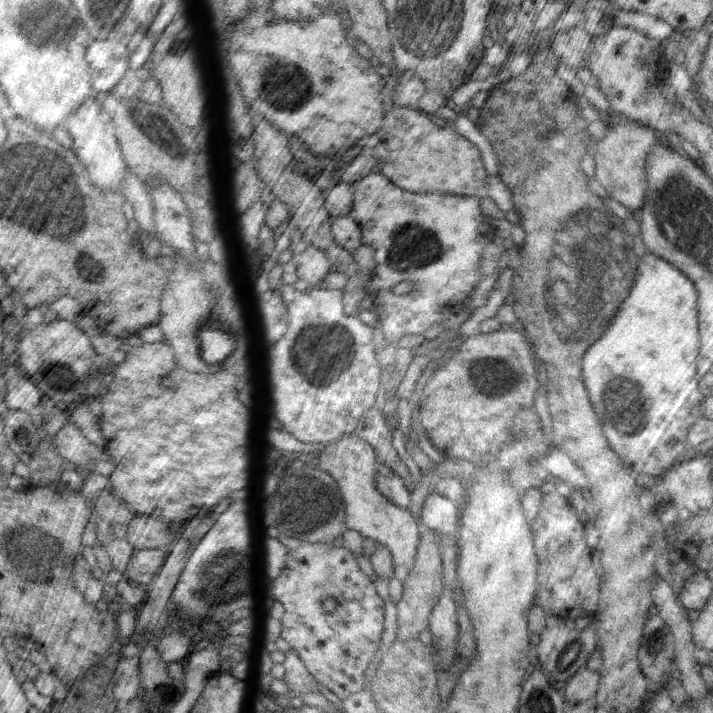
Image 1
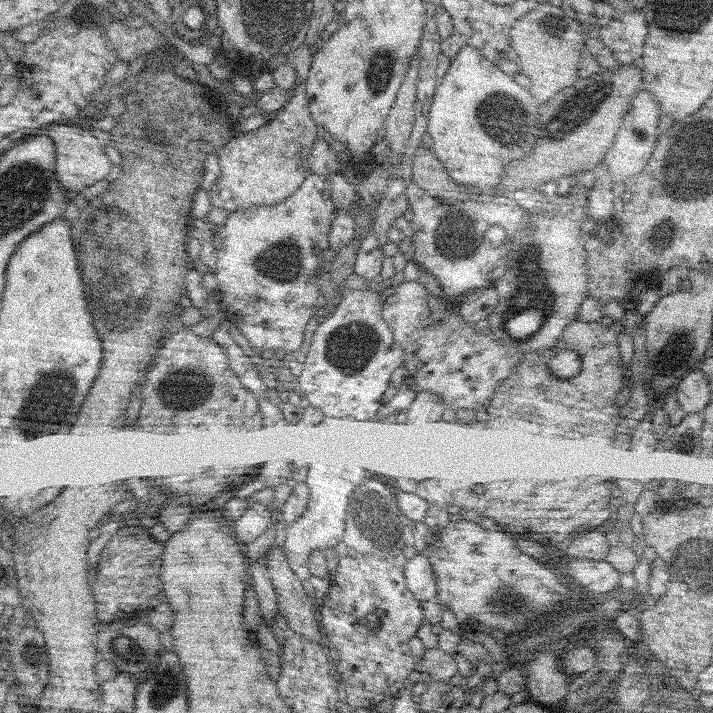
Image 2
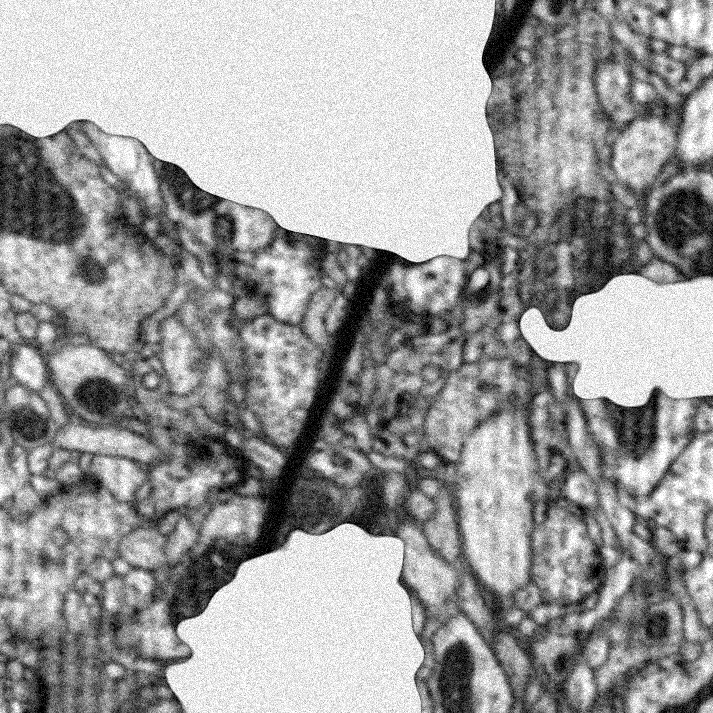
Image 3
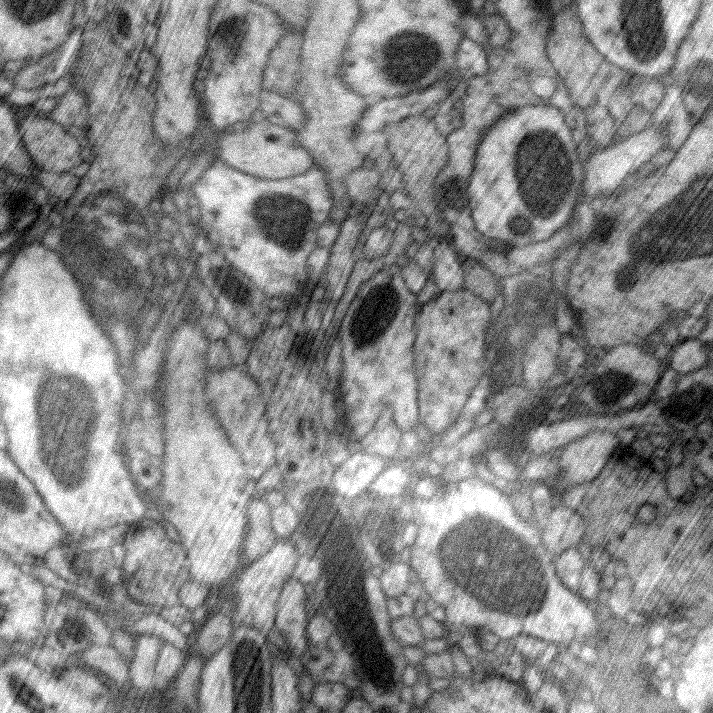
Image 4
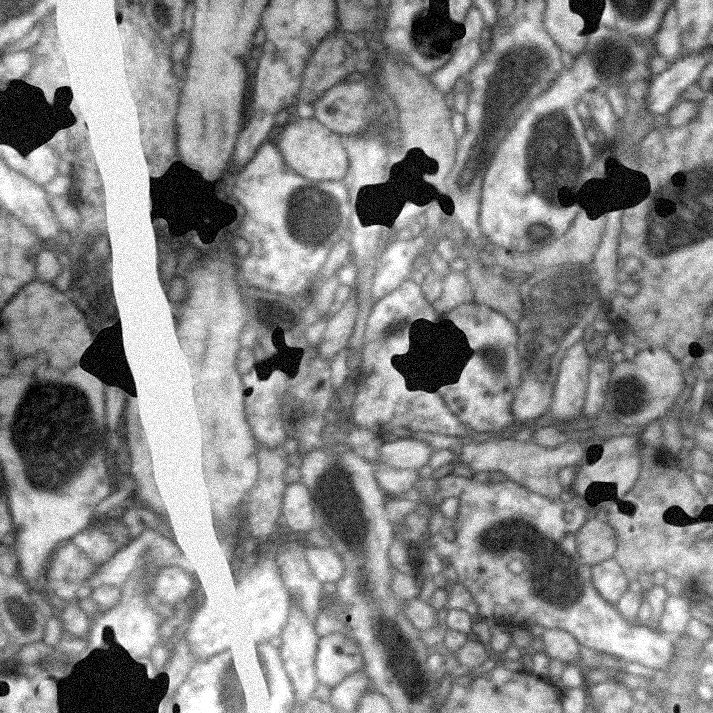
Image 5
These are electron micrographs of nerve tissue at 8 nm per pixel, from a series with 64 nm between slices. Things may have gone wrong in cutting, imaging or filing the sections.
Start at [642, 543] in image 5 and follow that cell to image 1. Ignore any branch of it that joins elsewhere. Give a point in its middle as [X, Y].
[18, 553]

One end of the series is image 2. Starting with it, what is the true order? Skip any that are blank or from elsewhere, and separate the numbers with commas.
2, 1, 3, 4, 5

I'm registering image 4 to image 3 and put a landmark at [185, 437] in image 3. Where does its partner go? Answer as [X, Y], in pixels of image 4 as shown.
[527, 418]

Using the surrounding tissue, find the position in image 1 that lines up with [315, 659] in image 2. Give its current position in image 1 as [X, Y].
[395, 663]

